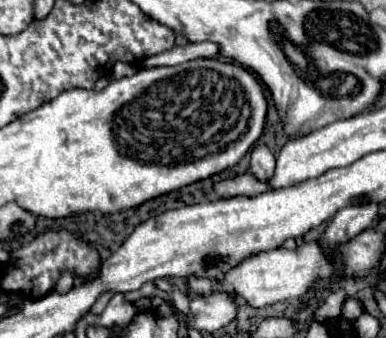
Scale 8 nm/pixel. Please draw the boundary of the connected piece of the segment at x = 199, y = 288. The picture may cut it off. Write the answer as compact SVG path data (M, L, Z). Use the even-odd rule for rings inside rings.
M187 276L187 294L189 296L203 296L203 294L211 294L211 280L209 278L195 278L195 276Z

